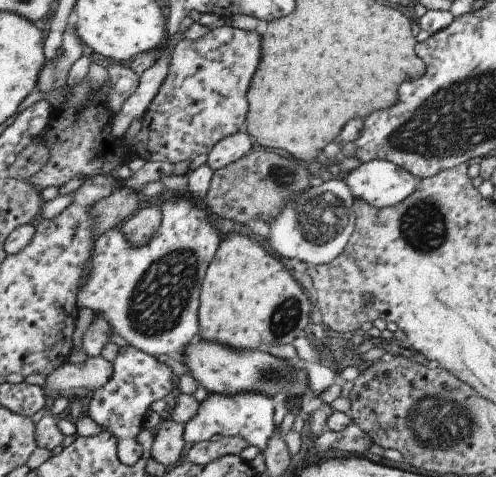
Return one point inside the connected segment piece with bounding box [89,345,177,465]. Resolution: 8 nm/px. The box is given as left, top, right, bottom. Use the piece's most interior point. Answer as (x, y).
(141, 379)

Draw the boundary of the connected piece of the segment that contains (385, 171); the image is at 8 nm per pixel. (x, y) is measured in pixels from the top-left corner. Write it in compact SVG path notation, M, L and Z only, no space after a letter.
M387 160L362 163L344 179L354 198L376 208L394 206L408 198L418 186L419 178Z

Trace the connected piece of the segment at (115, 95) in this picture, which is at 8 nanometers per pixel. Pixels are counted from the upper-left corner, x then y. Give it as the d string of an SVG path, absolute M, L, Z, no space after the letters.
M121 64L107 67L112 74L112 92L108 96L108 104L114 114L120 114L124 105L140 88L142 75L134 72L132 68Z

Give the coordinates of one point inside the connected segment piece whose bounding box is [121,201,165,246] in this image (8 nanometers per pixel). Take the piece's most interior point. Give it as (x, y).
(141, 228)

